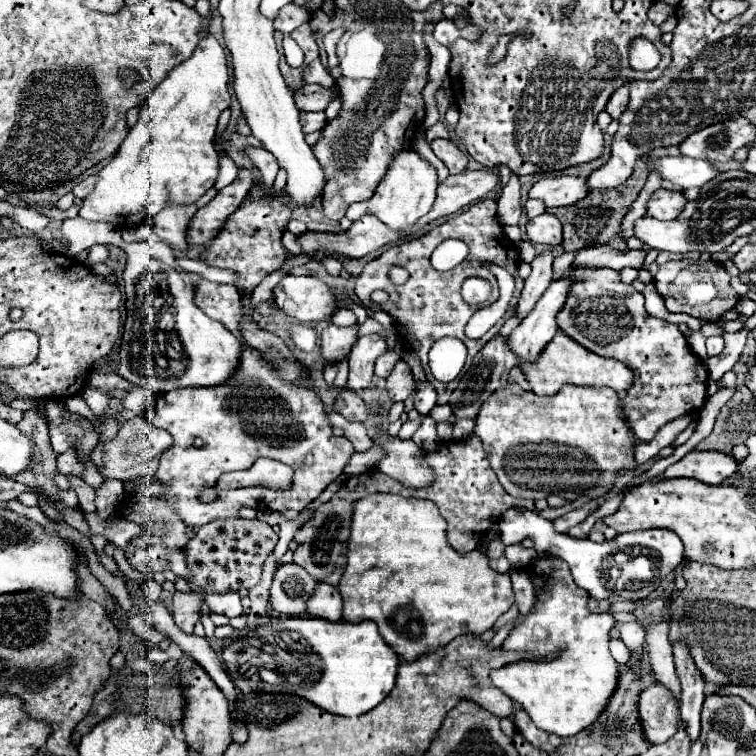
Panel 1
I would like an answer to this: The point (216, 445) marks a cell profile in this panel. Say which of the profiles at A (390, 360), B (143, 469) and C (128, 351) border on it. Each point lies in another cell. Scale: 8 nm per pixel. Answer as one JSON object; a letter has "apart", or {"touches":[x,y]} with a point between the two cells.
{"A":"apart","B":{"touches":[169,447]},"C":{"touches":[229,330]}}

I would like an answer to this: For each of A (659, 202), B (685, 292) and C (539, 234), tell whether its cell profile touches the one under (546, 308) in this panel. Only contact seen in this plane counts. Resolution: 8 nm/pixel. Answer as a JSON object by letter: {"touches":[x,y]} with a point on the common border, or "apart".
{"A":"apart","B":"apart","C":"apart"}

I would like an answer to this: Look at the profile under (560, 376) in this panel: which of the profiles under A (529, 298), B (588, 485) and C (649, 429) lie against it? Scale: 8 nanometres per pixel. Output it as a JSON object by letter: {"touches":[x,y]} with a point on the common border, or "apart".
{"A":"apart","B":{"touches":[587,386]},"C":{"touches":[602,356]}}

